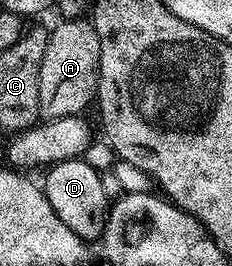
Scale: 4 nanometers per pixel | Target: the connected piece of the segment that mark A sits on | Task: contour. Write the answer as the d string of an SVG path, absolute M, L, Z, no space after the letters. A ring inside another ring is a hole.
M62 20L58 22L58 26L49 31L47 48L43 51L43 59L40 61L39 69L39 103L40 103L40 113L44 120L51 119L62 119L63 116L78 115L84 112L84 108L89 104L92 104L94 97L96 96L97 90L97 71L98 71L98 61L99 61L99 37L95 33L93 26L90 22L84 20Z

